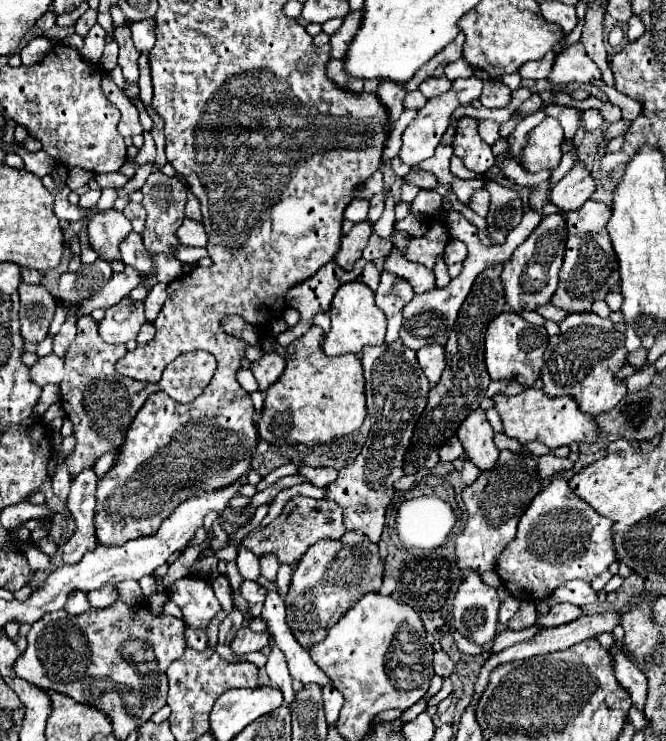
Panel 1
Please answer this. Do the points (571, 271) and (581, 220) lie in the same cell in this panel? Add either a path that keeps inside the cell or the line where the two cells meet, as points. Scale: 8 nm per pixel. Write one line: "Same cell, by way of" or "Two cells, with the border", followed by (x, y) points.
Same cell, by way of (582, 267)

